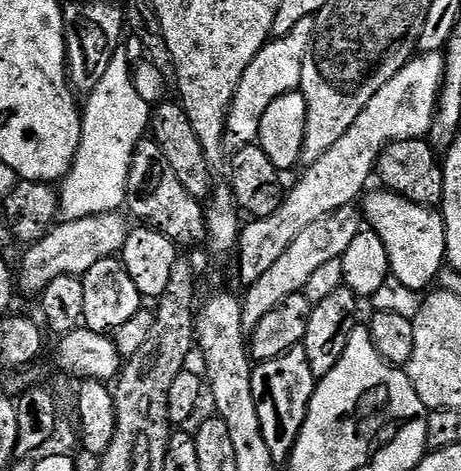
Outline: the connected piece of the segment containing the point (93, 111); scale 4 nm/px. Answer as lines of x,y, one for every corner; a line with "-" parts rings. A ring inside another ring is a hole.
117,48
102,81
86,97
79,148
72,169
62,180
58,191
58,217
63,222
117,212
124,207
131,158
151,124
151,106
136,92
132,71
125,48

